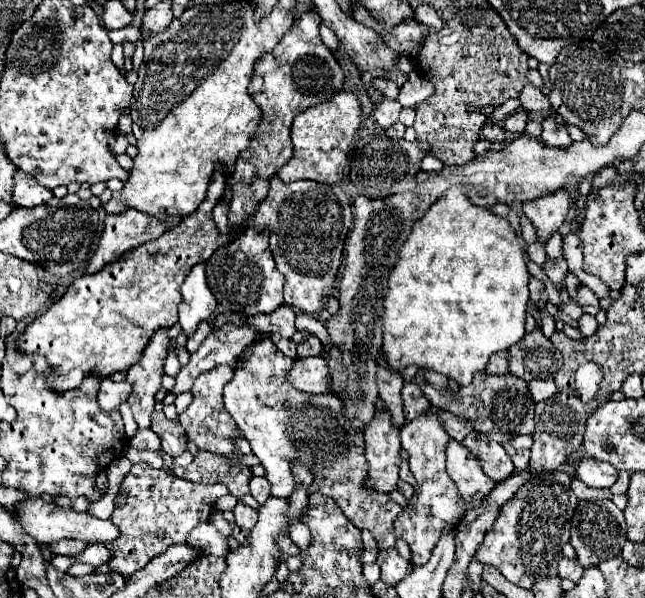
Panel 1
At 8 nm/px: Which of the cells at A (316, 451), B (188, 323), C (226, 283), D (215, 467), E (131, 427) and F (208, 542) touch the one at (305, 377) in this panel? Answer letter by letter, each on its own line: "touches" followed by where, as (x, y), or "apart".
A: touches (299, 389)
B: apart
C: apart
D: apart
E: apart
F: apart

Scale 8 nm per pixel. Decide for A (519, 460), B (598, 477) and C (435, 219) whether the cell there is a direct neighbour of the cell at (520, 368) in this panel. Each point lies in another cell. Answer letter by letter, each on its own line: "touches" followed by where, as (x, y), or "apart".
A: apart
B: apart
C: touches (517, 342)

